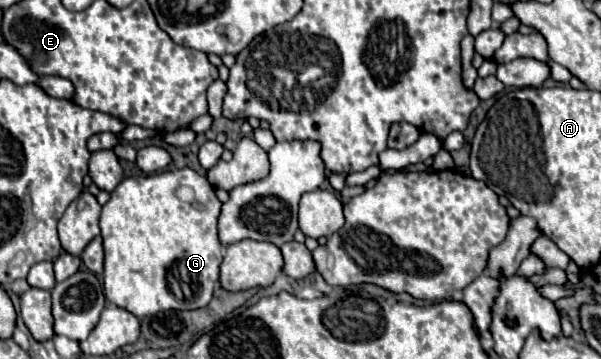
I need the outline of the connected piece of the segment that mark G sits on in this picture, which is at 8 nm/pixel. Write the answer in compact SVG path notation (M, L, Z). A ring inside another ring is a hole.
M192 168L124 178L110 194L110 200L102 206L100 216L106 254L103 268L105 298L120 308L130 310L137 318L153 317L168 310L204 308L212 300L224 256L218 240L220 210L222 202L216 198L212 184Z

